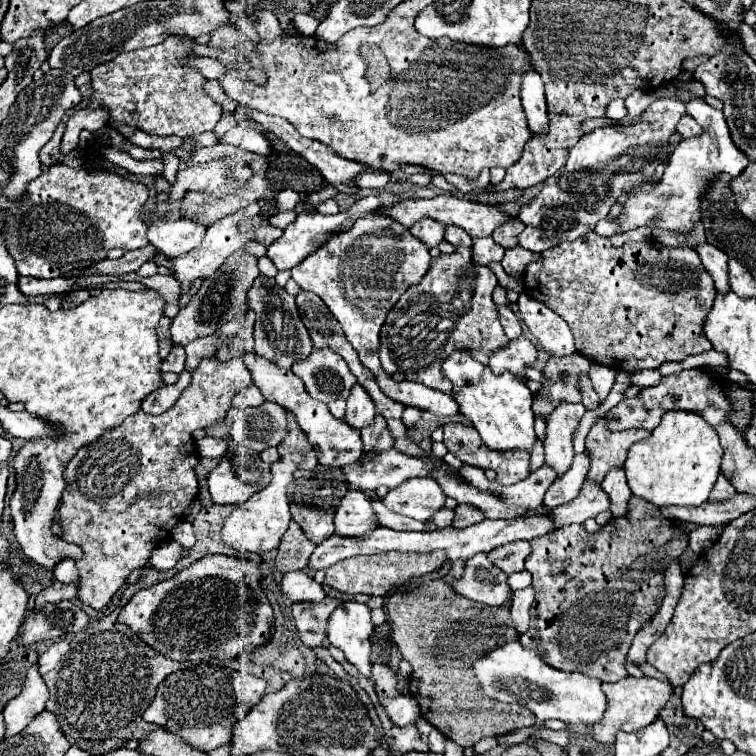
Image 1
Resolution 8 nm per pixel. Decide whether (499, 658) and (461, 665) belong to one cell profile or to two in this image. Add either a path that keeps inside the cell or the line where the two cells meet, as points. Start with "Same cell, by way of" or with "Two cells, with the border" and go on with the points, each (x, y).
Two cells, with the border (519, 639), (502, 643), (502, 646), (488, 651), (471, 668), (472, 677), (474, 677), (480, 693), (483, 693), (484, 697), (492, 700)

